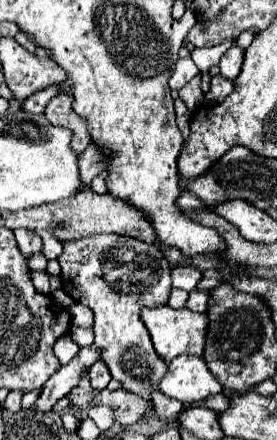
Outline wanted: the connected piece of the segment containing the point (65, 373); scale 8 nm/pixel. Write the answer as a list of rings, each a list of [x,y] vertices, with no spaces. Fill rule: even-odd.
[[[91,345],[91,347],[81,347],[79,353],[67,363],[61,365],[53,377],[49,377],[49,381],[45,383],[45,389],[41,393],[41,397],[37,399],[35,407],[39,407],[39,411],[47,411],[51,409],[61,397],[65,397],[71,389],[77,387],[79,379],[93,367],[95,361],[101,359],[101,351],[99,347]]]

